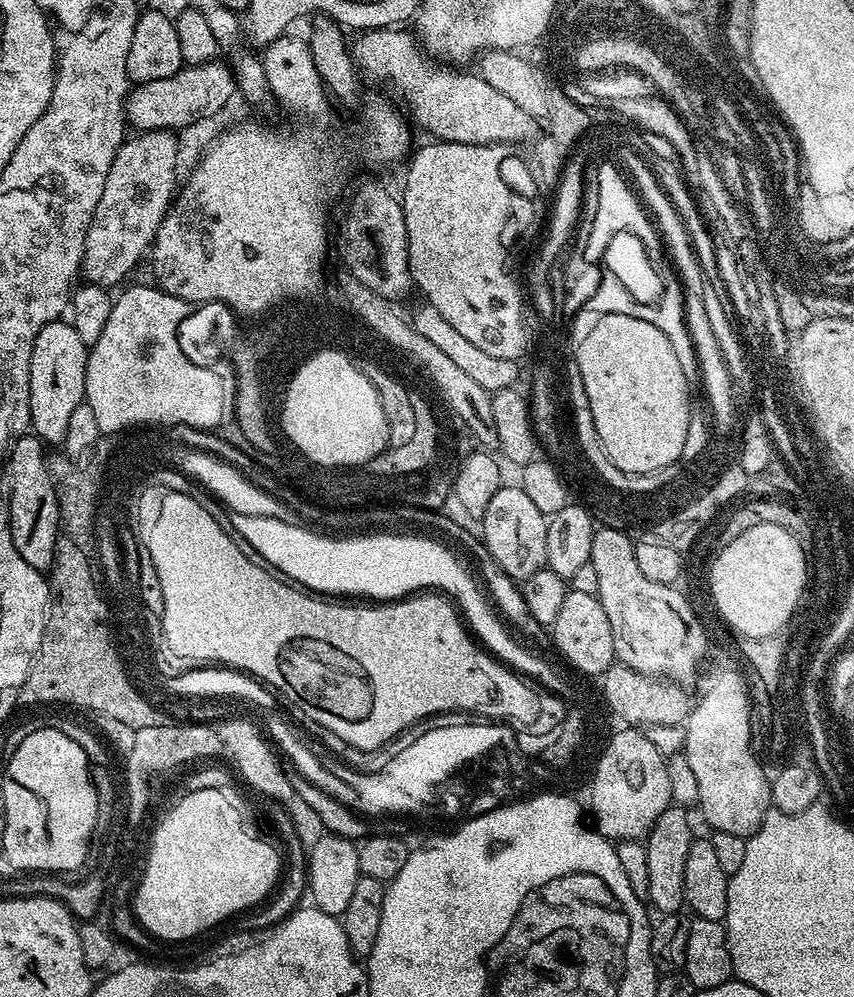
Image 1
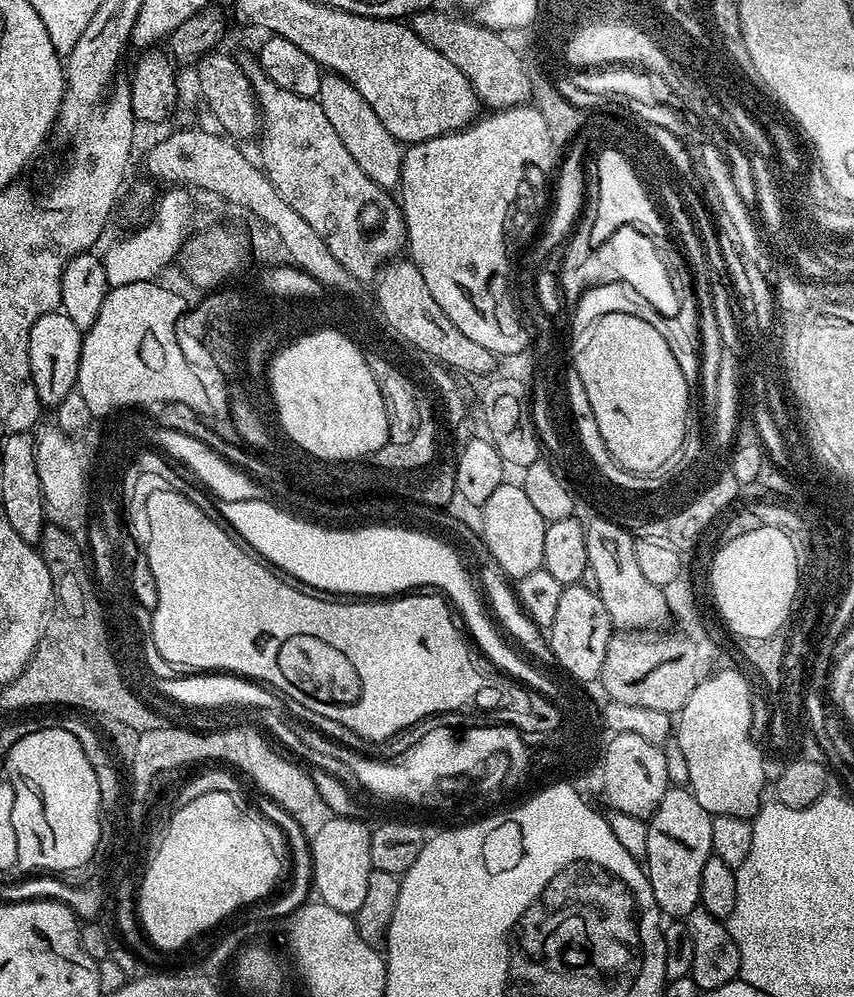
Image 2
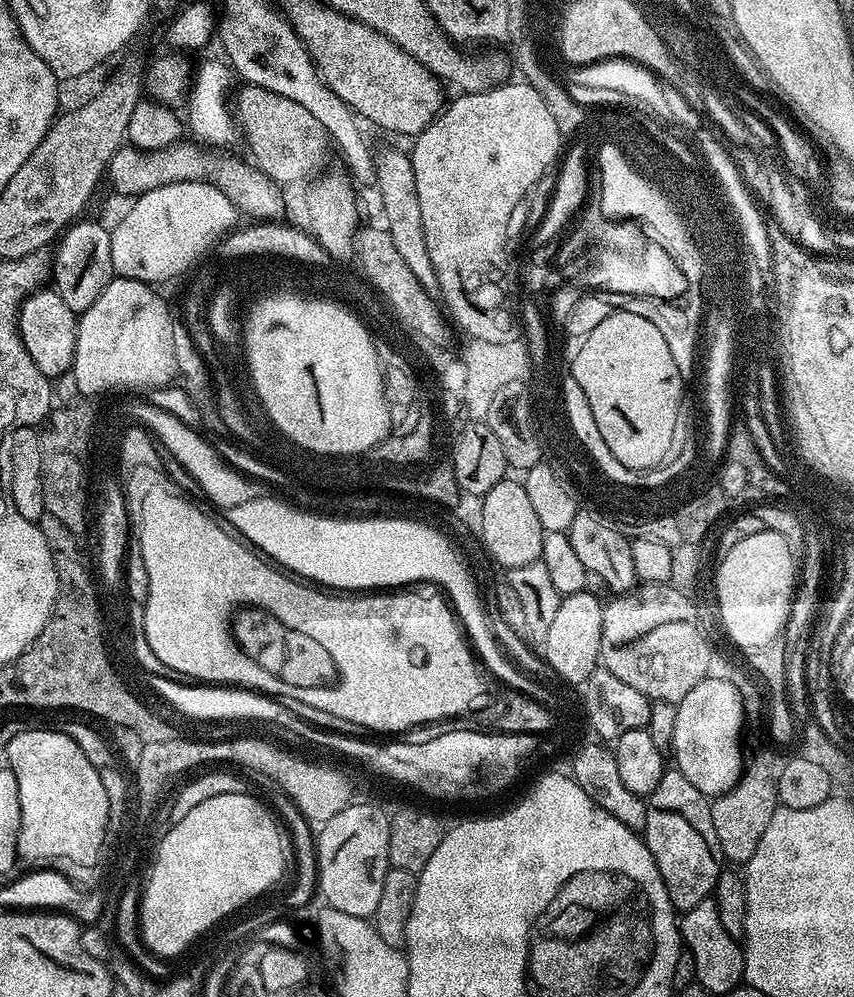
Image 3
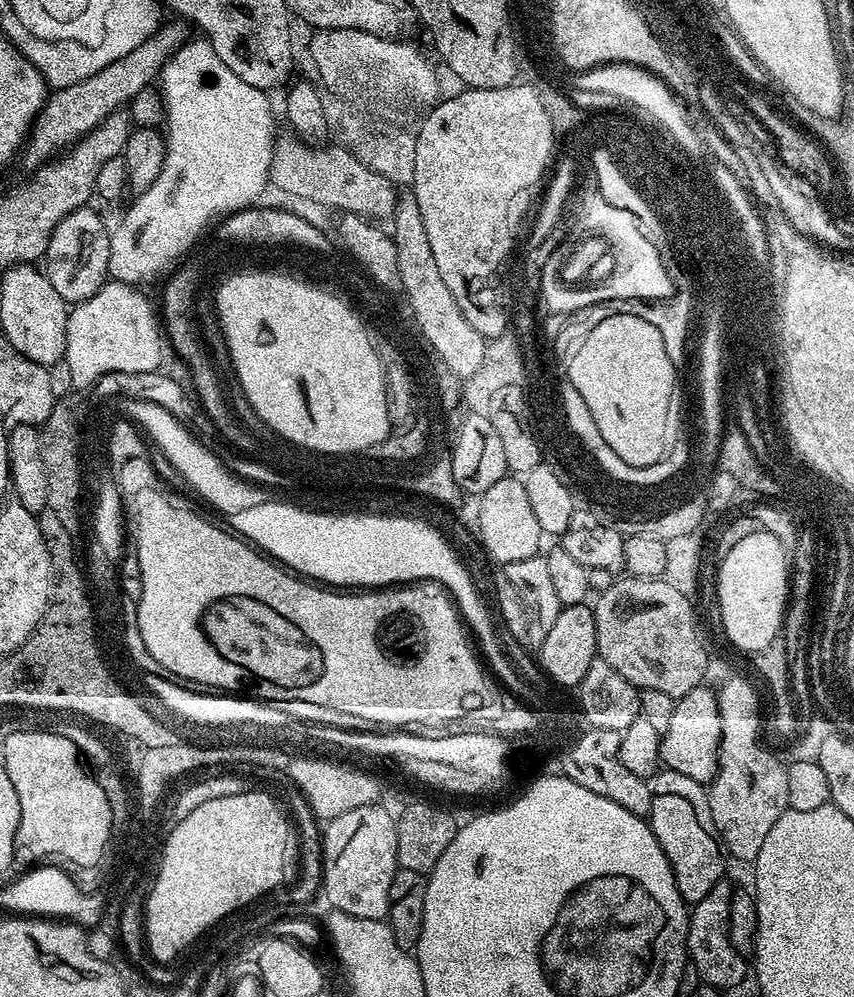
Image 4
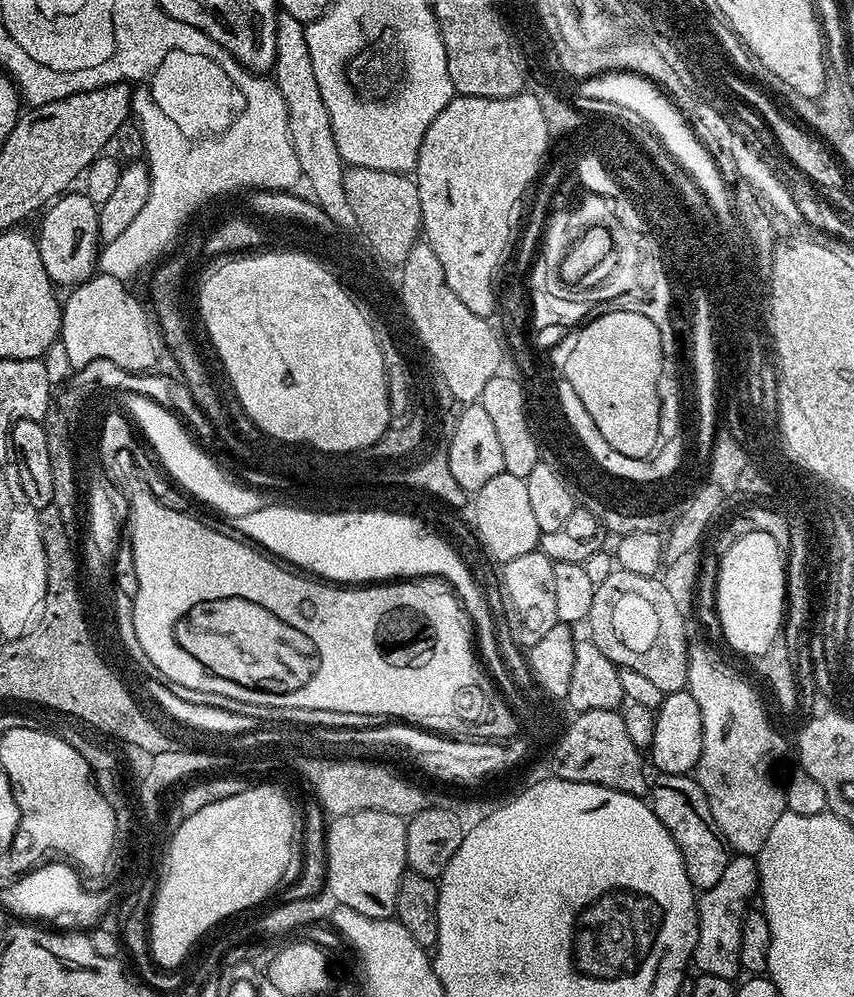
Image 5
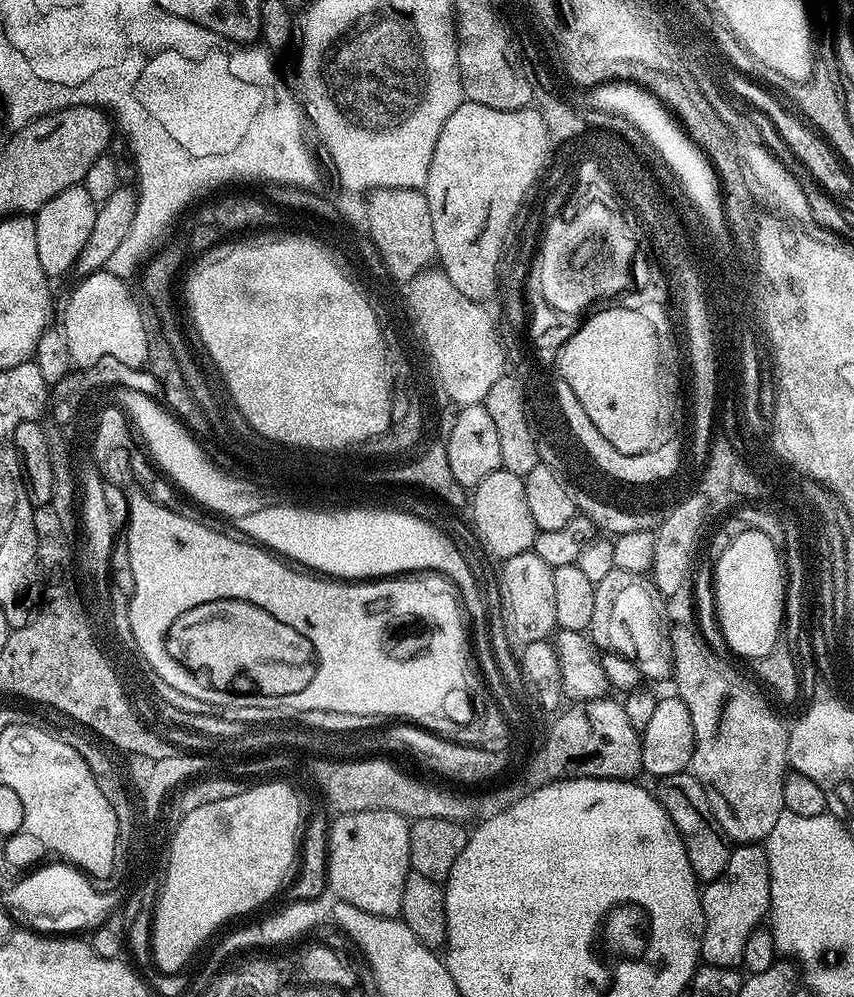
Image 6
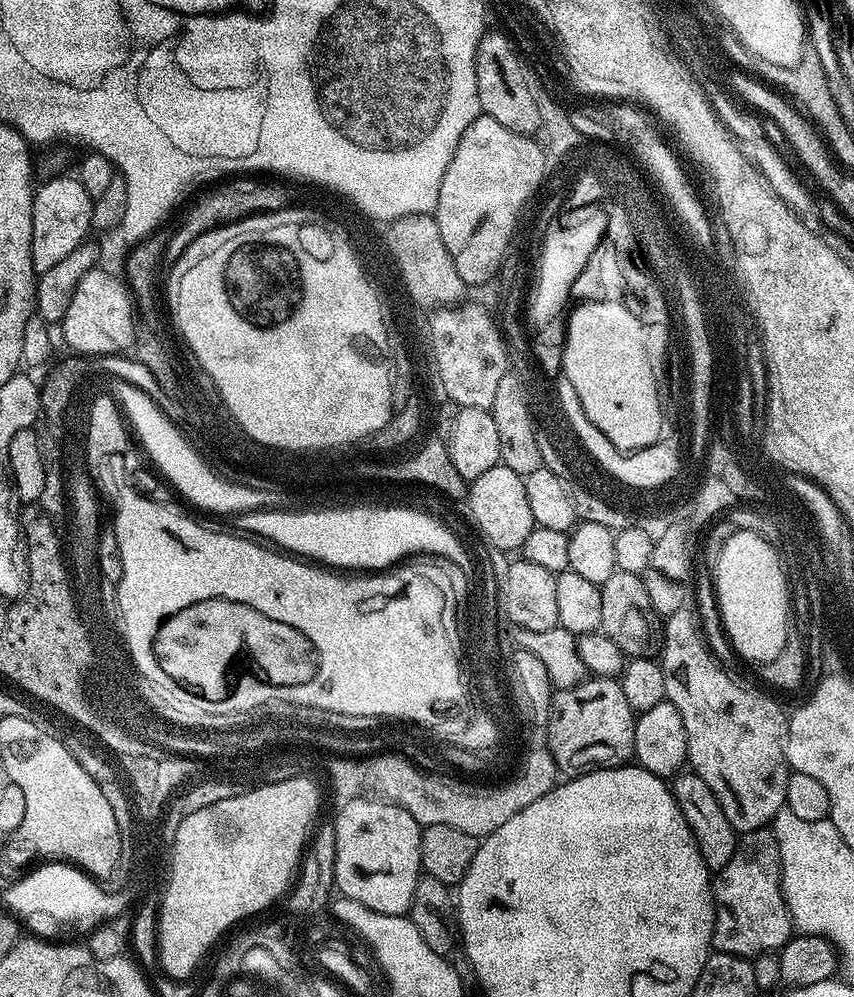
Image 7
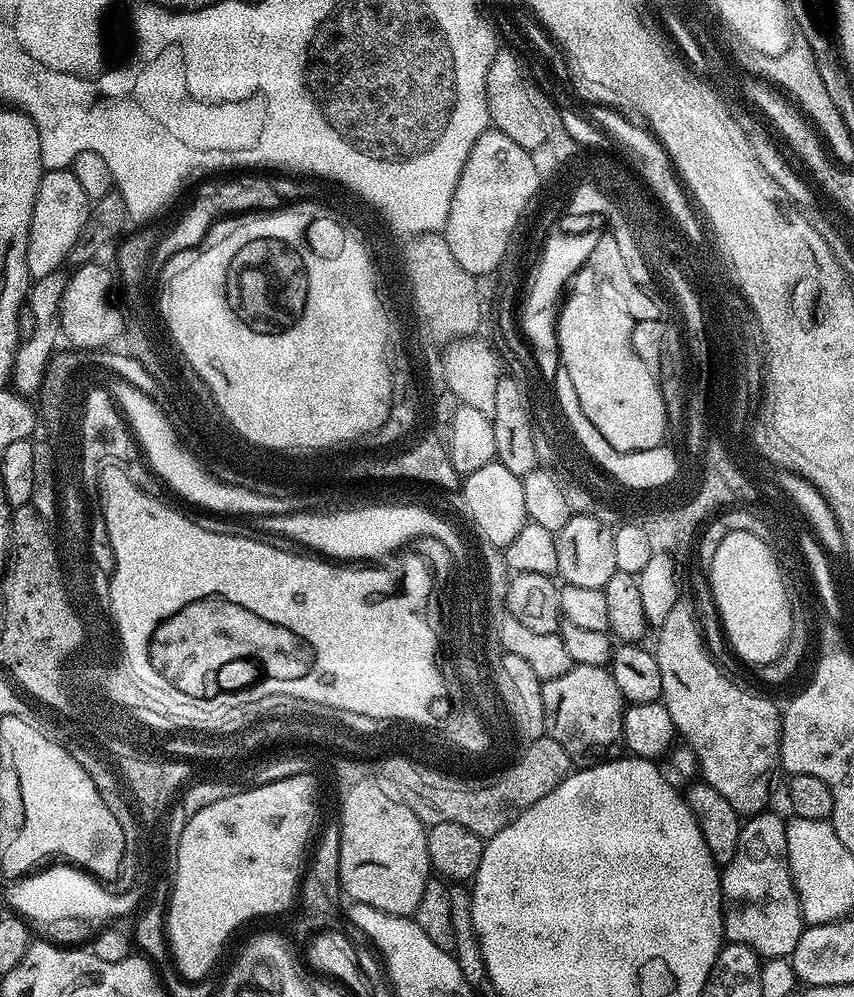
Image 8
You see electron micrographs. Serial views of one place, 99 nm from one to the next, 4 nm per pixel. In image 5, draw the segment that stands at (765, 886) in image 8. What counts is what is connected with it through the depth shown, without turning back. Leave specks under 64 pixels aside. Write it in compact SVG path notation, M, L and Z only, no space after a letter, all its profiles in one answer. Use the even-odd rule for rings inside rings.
M733 855L729 859L722 878L714 886L703 889L696 902L698 914L698 942L692 951L692 964L697 973L714 978L735 981L741 975L740 943L742 942L742 922L750 911L748 904L758 892L758 864L753 857Z

